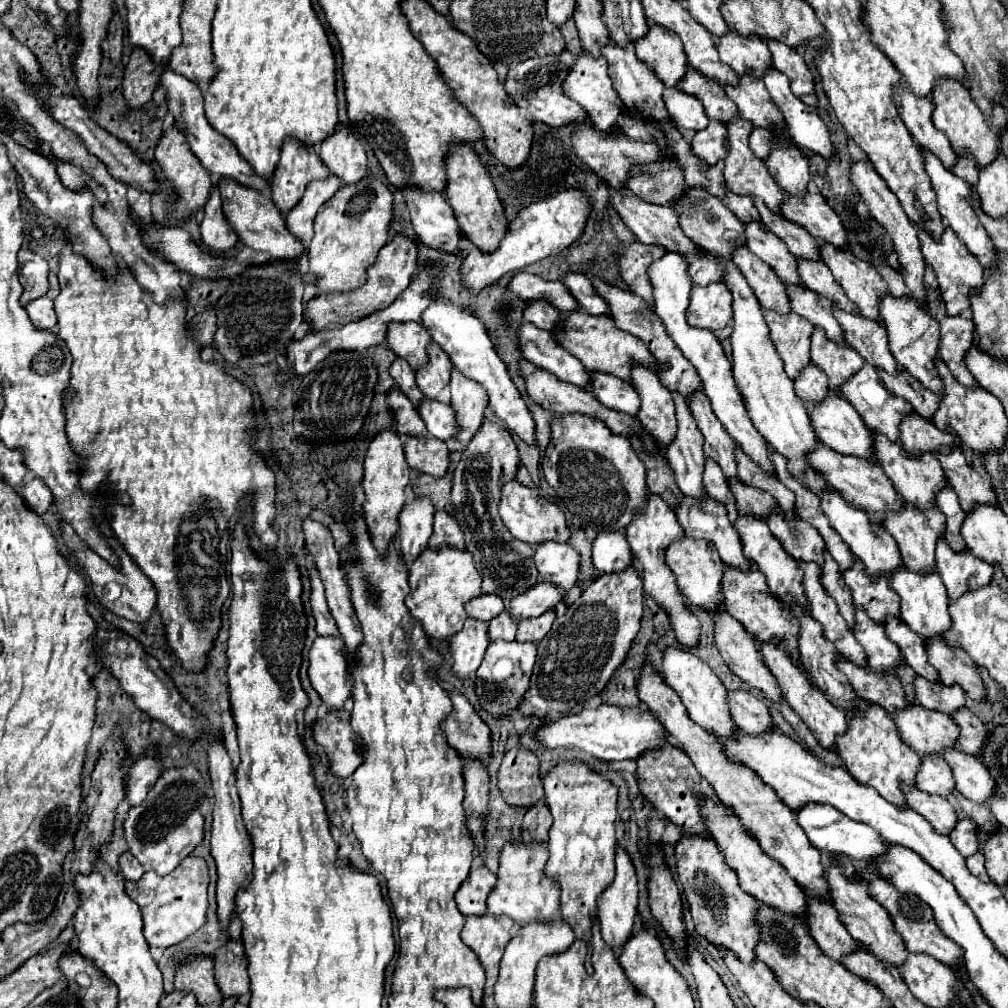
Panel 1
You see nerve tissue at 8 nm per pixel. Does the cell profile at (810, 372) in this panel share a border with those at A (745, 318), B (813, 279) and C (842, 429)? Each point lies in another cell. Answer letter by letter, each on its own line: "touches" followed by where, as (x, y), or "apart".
A: touches (797, 395)
B: apart
C: touches (820, 399)

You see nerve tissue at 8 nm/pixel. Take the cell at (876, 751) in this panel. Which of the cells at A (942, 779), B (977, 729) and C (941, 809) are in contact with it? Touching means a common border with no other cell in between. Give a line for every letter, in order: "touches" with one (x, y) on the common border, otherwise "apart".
A: touches (917, 770)
B: apart
C: touches (902, 792)

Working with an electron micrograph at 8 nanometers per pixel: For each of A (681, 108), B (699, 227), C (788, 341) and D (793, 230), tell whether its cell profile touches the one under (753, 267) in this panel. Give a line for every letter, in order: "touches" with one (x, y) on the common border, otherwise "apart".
A: apart
B: touches (733, 248)
C: touches (777, 311)
D: apart

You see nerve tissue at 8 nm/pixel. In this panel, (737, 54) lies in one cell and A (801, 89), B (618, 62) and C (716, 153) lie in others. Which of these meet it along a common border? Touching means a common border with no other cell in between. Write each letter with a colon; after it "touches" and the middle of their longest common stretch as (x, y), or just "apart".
A: touches (769, 51)
B: apart
C: apart

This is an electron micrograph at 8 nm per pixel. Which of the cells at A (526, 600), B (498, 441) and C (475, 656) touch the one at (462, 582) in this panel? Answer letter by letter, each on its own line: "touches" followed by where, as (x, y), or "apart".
A: apart
B: touches (476, 569)
C: touches (460, 630)

